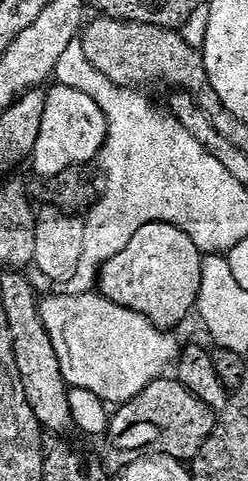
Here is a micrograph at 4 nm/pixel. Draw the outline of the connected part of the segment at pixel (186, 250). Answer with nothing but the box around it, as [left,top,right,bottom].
[98,222,202,332]

